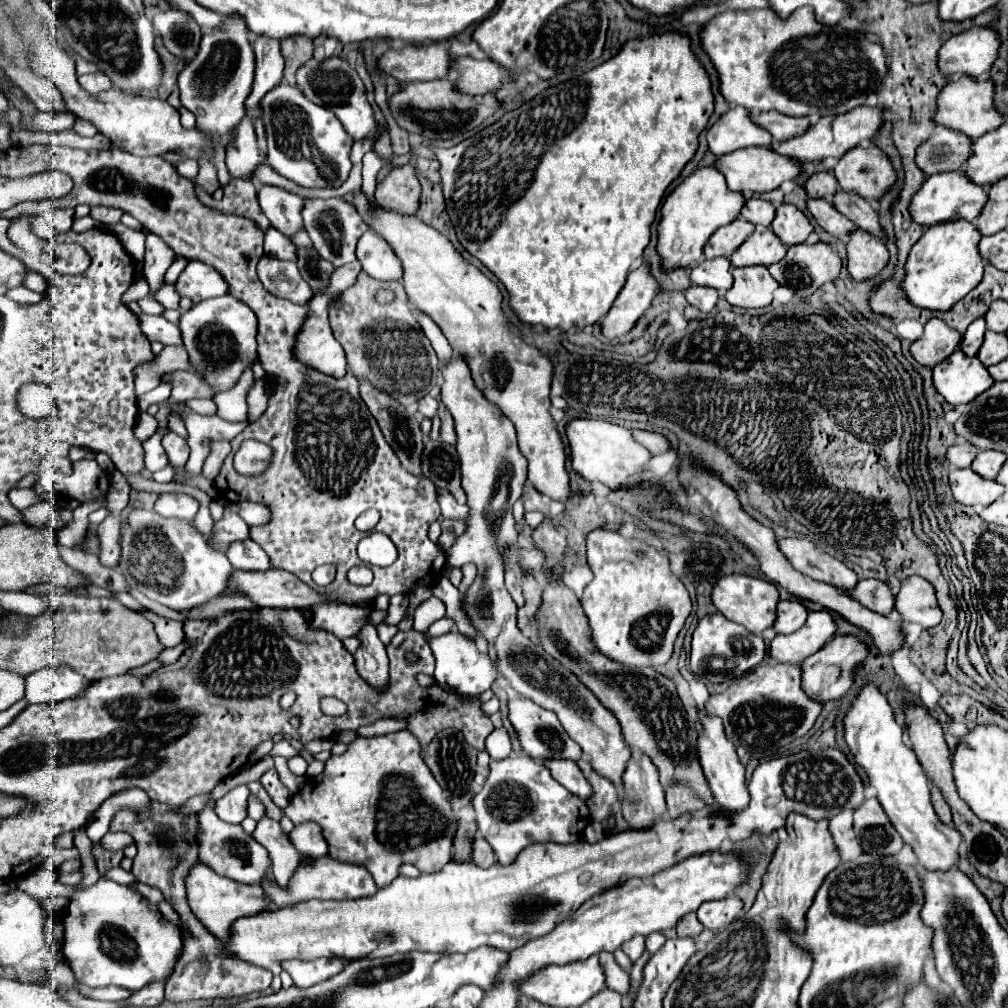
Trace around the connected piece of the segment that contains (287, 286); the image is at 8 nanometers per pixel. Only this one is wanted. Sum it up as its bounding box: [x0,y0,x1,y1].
[258,256,312,304]

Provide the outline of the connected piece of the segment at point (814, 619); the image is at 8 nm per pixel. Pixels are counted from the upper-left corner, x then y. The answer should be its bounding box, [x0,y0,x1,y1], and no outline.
[768,612,836,664]

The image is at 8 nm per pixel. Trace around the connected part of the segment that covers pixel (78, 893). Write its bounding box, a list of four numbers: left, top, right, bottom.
[18,870,182,992]

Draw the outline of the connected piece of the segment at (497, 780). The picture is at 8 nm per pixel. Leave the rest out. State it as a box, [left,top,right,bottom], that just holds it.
[474,756,590,864]

